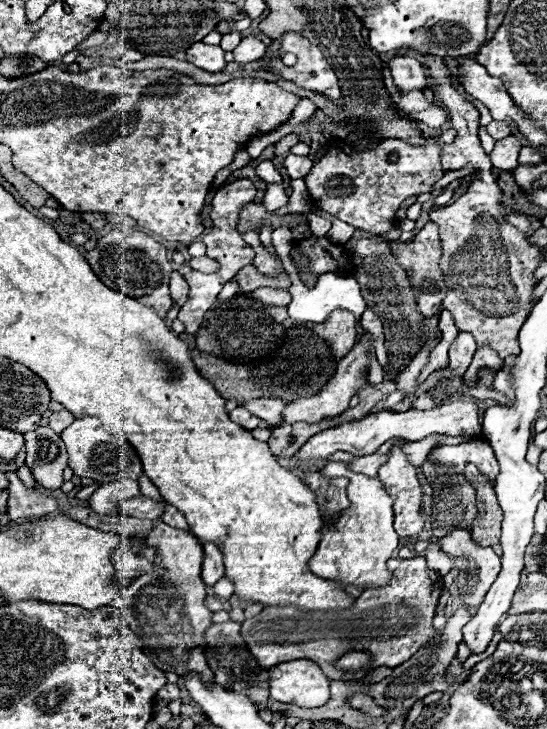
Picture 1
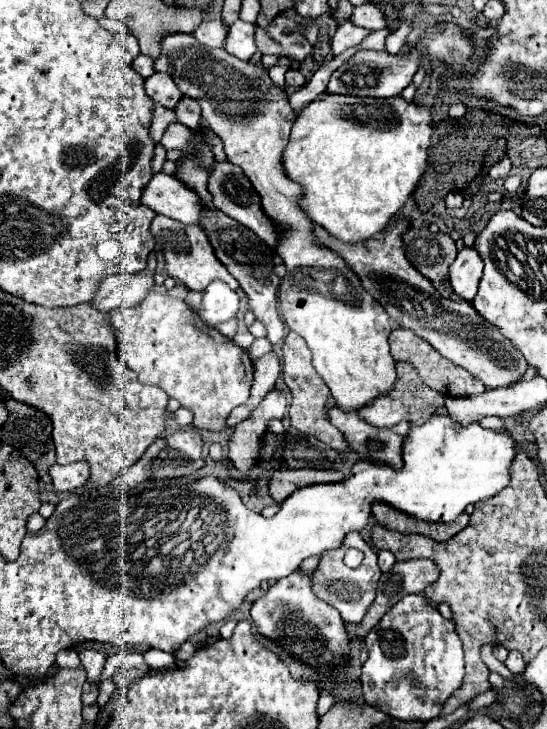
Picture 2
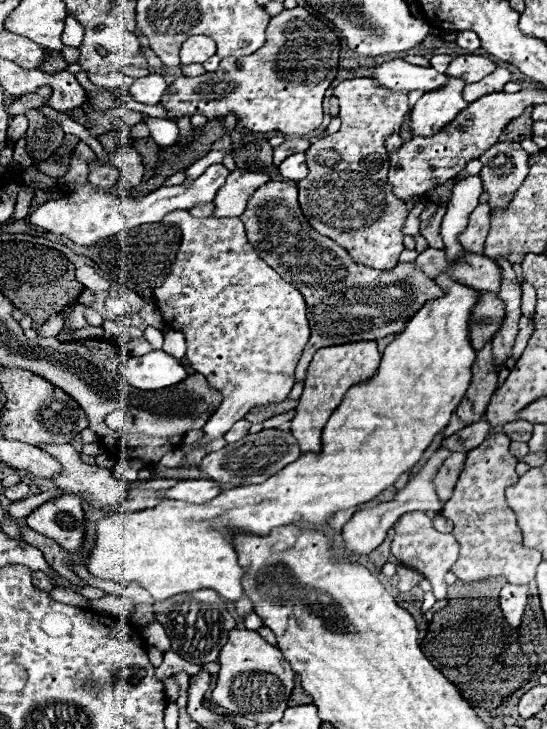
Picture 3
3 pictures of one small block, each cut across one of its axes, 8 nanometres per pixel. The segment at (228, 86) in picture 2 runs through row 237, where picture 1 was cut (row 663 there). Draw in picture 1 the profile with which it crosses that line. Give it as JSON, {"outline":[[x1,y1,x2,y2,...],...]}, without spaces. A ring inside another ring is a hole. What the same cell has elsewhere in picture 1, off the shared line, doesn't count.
{"outline":[[290,660,268,668,270,696,284,704,318,708,330,700,330,678,312,660]]}

